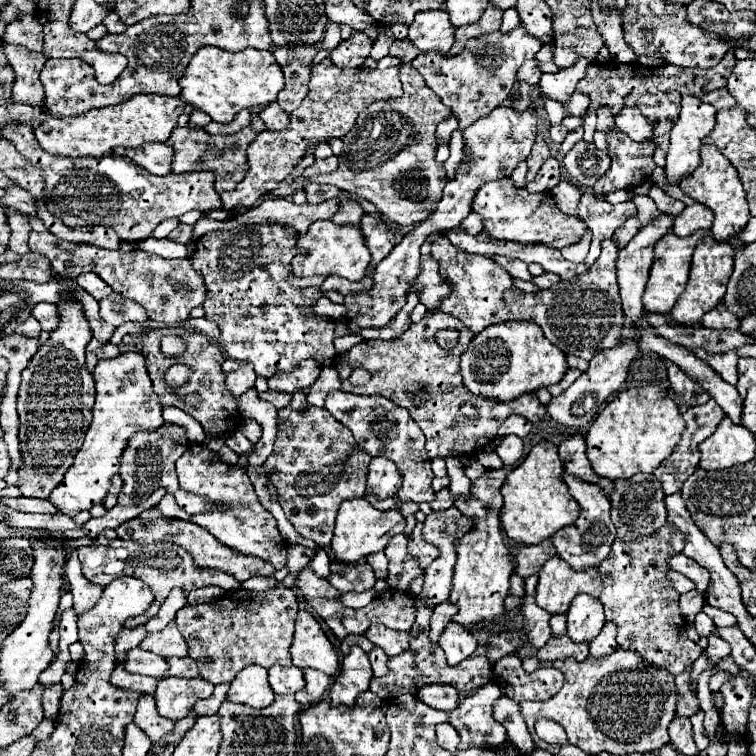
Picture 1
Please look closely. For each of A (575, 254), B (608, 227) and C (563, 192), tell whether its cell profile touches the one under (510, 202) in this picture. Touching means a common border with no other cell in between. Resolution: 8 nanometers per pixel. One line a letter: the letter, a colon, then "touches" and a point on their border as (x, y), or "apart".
A: touches (573, 244)
B: touches (584, 222)
C: touches (560, 209)

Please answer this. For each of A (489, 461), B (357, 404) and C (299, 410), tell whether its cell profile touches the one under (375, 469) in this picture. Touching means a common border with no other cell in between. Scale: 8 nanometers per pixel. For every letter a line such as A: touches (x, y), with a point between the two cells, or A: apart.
A: apart
B: touches (397, 469)
C: touches (366, 475)

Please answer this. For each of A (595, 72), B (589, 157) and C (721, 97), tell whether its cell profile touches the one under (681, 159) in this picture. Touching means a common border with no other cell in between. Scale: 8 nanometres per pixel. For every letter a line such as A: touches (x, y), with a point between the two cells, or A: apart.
A: touches (675, 121)
B: apart
C: touches (709, 103)

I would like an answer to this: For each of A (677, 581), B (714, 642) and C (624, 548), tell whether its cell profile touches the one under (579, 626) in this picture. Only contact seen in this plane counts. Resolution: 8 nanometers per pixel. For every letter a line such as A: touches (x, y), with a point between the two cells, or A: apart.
A: apart
B: apart
C: touches (603, 609)

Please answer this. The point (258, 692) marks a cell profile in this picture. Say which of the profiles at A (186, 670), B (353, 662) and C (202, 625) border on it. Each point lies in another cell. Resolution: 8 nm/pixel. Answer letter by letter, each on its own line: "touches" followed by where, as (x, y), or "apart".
A: apart
B: apart
C: touches (245, 667)

